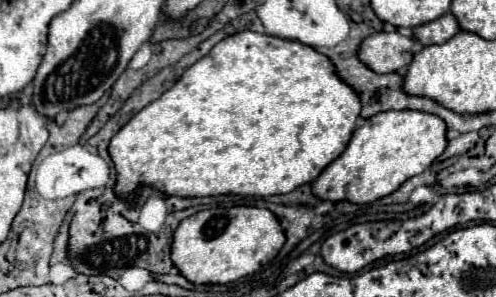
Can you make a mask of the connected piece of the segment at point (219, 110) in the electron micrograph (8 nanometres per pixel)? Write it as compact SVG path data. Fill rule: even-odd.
M252 30L238 32L234 36L224 38L218 42L208 56L200 58L194 66L190 66L182 78L166 90L158 100L142 108L114 138L110 140L108 152L114 160L114 168L118 172L118 182L116 182L116 192L122 196L134 194L134 190L140 184L152 184L158 190L172 194L172 196L218 196L218 194L244 194L244 196L274 196L274 194L286 194L296 190L302 184L314 182L320 172L334 162L348 146L354 130L356 130L356 120L362 112L362 102L352 86L348 86L338 74L332 64L332 60L320 52L316 52L312 46L306 46L302 42L294 40L284 40L268 34L258 34Z

